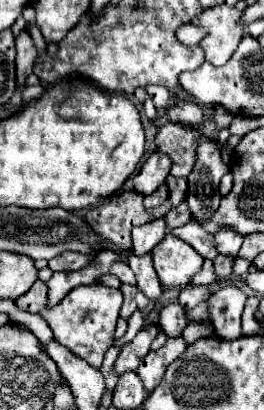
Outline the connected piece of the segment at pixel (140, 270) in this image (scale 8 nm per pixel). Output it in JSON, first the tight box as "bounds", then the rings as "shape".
{"bounds":[128,253,161,300],"shape":[[[134,253],[128,255],[128,265],[134,271],[137,279],[137,287],[150,300],[157,300],[160,297],[161,282],[158,279],[157,273],[153,267],[152,255],[140,255],[136,257]]]}

